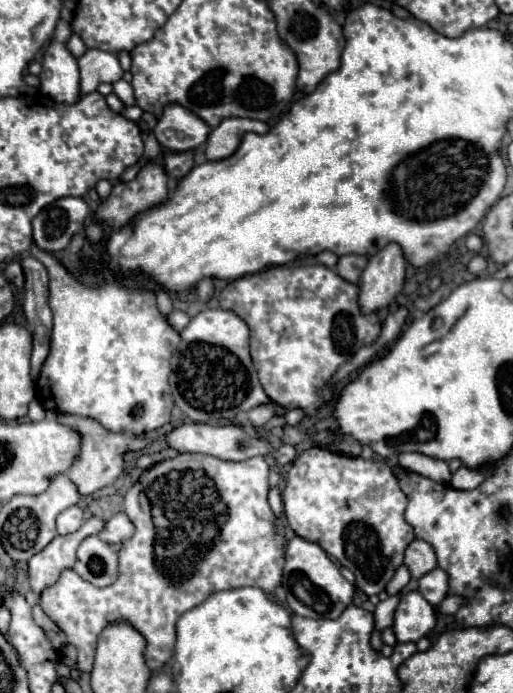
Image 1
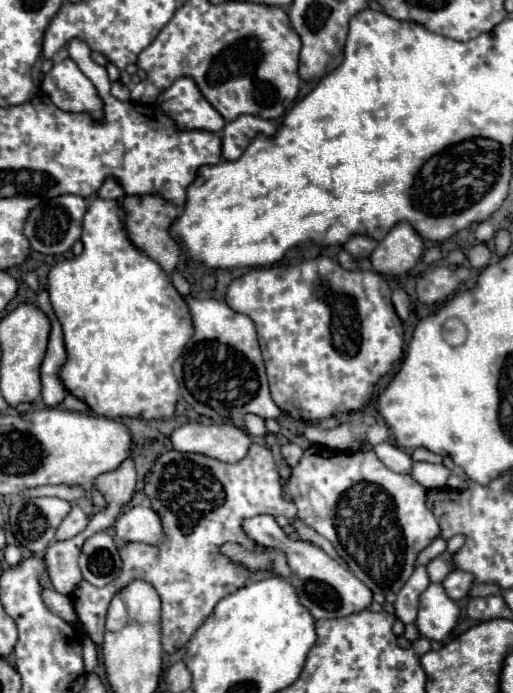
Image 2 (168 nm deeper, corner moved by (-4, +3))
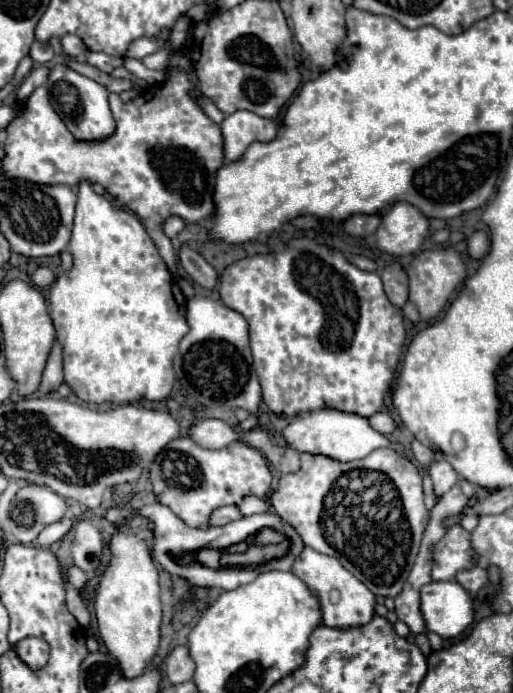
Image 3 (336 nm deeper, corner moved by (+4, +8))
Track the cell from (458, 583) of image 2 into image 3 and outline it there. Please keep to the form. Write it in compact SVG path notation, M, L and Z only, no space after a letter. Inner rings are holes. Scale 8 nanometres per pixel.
M473 568L473 570L463 570L461 574L457 574L455 578L457 582L461 582L461 586L465 586L465 590L469 590L469 594L477 594L483 586L489 584L489 576L485 568Z

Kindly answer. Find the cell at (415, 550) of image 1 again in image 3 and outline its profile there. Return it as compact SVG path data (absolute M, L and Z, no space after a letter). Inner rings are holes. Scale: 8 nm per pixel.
M453 524L433 548L433 580L453 580L457 572L477 566L477 554L471 546L471 534Z

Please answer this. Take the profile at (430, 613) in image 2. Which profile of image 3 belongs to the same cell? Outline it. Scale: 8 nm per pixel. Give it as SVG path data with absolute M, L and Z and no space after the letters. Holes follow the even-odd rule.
M455 580L431 582L431 584L423 586L423 590L421 590L421 612L427 622L427 630L439 634L443 640L453 640L453 638L461 636L473 622L475 604L473 604L473 596L459 582L455 582Z

